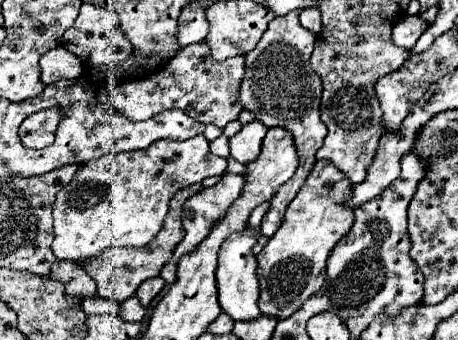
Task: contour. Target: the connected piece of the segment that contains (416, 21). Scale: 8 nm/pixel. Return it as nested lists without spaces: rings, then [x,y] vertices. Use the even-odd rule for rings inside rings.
[[[405,17],[403,21],[397,21],[393,25],[391,39],[395,45],[399,45],[403,49],[411,49],[417,43],[417,37],[421,37],[425,25],[427,23],[421,17]]]

